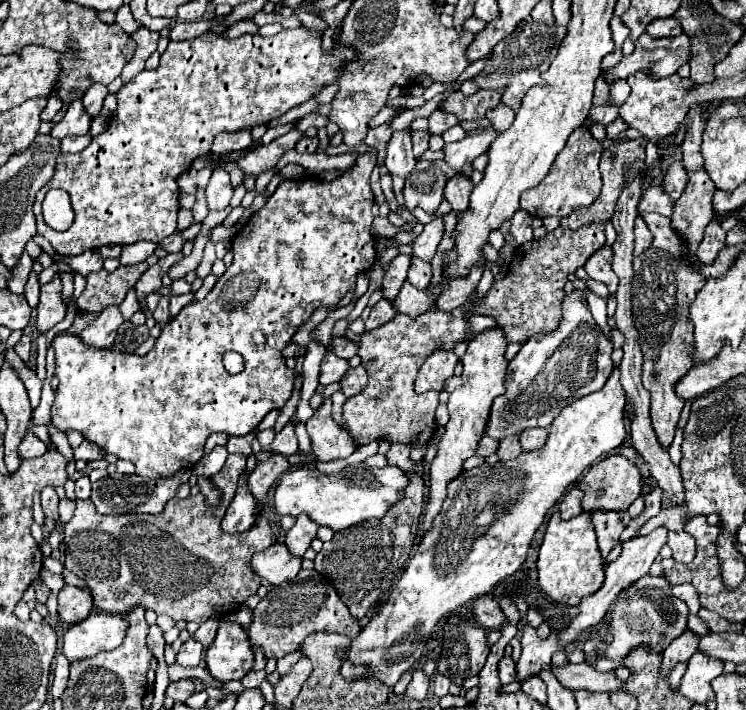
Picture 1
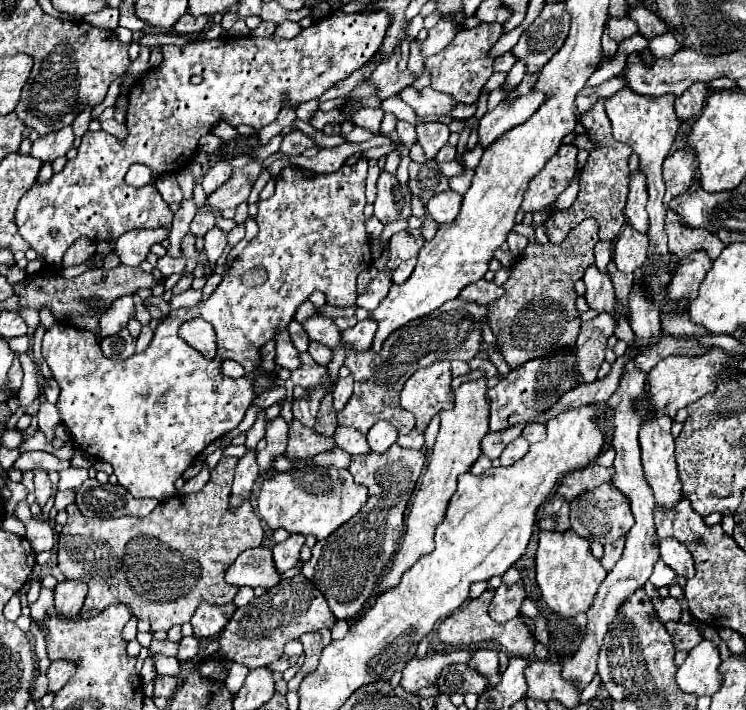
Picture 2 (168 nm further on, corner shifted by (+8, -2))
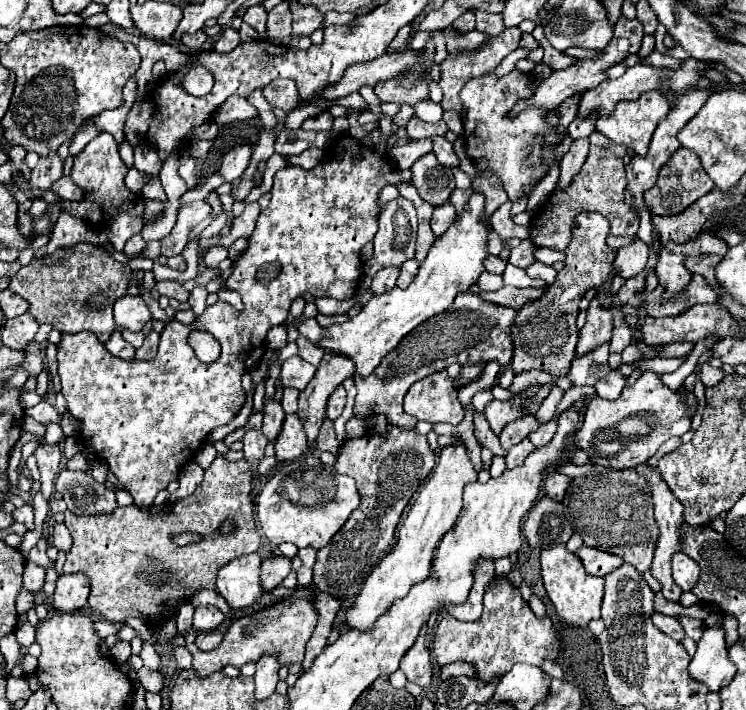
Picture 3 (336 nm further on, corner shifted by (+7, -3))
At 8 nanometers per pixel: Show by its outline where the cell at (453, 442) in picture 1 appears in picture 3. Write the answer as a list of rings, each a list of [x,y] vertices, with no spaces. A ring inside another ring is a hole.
[[[456,438],[456,444],[444,446],[440,450],[438,464],[430,472],[430,478],[426,480],[422,492],[412,504],[406,520],[402,522],[396,546],[390,550],[390,554],[386,554],[386,558],[368,576],[354,604],[348,606],[346,622],[350,628],[368,630],[372,622],[380,614],[384,614],[384,610],[388,610],[388,606],[396,598],[402,598],[404,594],[408,594],[412,582],[420,582],[430,574],[436,544],[454,526],[456,514],[462,510],[462,492],[464,492],[462,488],[464,484],[476,482],[476,480],[478,480],[478,472],[474,470],[474,464],[468,458],[468,450],[462,438]]]

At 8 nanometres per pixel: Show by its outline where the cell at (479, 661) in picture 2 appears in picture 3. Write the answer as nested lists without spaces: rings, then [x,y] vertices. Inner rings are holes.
[[[452,662],[442,666],[440,670],[442,680],[452,678],[452,676],[476,676],[476,666],[472,662]]]

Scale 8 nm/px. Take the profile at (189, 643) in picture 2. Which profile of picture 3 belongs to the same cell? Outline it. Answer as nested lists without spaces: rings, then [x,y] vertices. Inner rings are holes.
[[[222,632],[198,634],[198,636],[196,636],[196,640],[194,640],[194,644],[196,644],[200,650],[204,650],[204,652],[210,652],[210,650],[214,650],[214,648],[216,648],[220,642],[222,642]]]

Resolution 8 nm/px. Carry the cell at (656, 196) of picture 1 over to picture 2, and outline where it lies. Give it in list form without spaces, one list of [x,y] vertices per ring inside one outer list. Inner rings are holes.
[[[667,211],[665,229],[667,229],[668,249],[671,253],[677,253],[677,257],[685,257],[695,251],[705,251],[709,253],[711,259],[715,259],[725,247],[713,233],[707,233],[705,229],[683,227],[679,223],[679,217],[671,211]]]

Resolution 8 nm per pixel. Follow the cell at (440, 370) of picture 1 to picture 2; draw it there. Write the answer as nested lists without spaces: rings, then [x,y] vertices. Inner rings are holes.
[[[437,361],[431,367],[419,369],[405,383],[401,391],[401,405],[415,415],[419,431],[425,431],[429,421],[441,411],[453,409],[451,379],[449,361]]]

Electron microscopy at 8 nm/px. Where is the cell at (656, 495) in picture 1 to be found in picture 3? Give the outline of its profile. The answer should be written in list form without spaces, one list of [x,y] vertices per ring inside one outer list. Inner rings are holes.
[[[582,546],[576,554],[584,562],[586,570],[596,576],[606,576],[612,570],[620,568],[620,564],[624,564],[624,560],[620,556],[614,556],[610,552],[602,552],[602,550],[594,550],[588,546]]]

